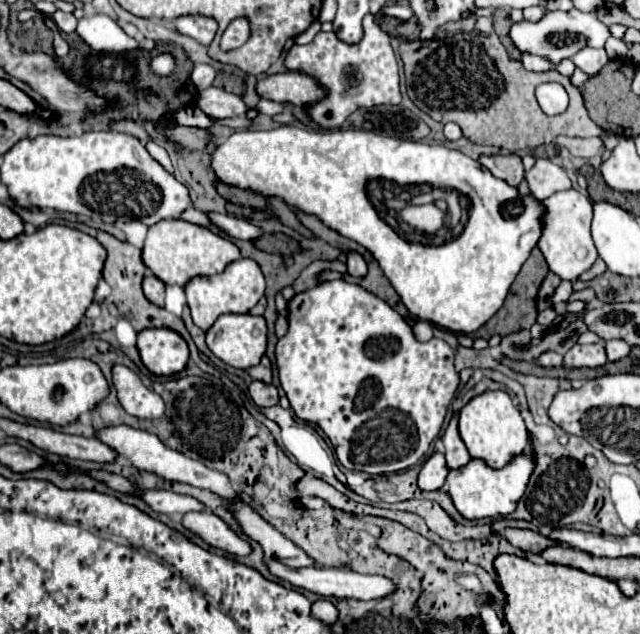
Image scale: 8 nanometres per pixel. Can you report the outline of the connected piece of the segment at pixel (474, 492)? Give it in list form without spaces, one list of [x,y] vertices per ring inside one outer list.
[[[531,450],[517,456],[511,464],[507,464],[501,470],[489,468],[483,460],[473,458],[467,466],[463,466],[459,470],[449,470],[449,476],[447,476],[449,496],[455,504],[455,508],[469,520],[507,516],[515,510],[517,500],[523,496],[533,468],[535,468],[535,462],[533,462],[533,452]]]

